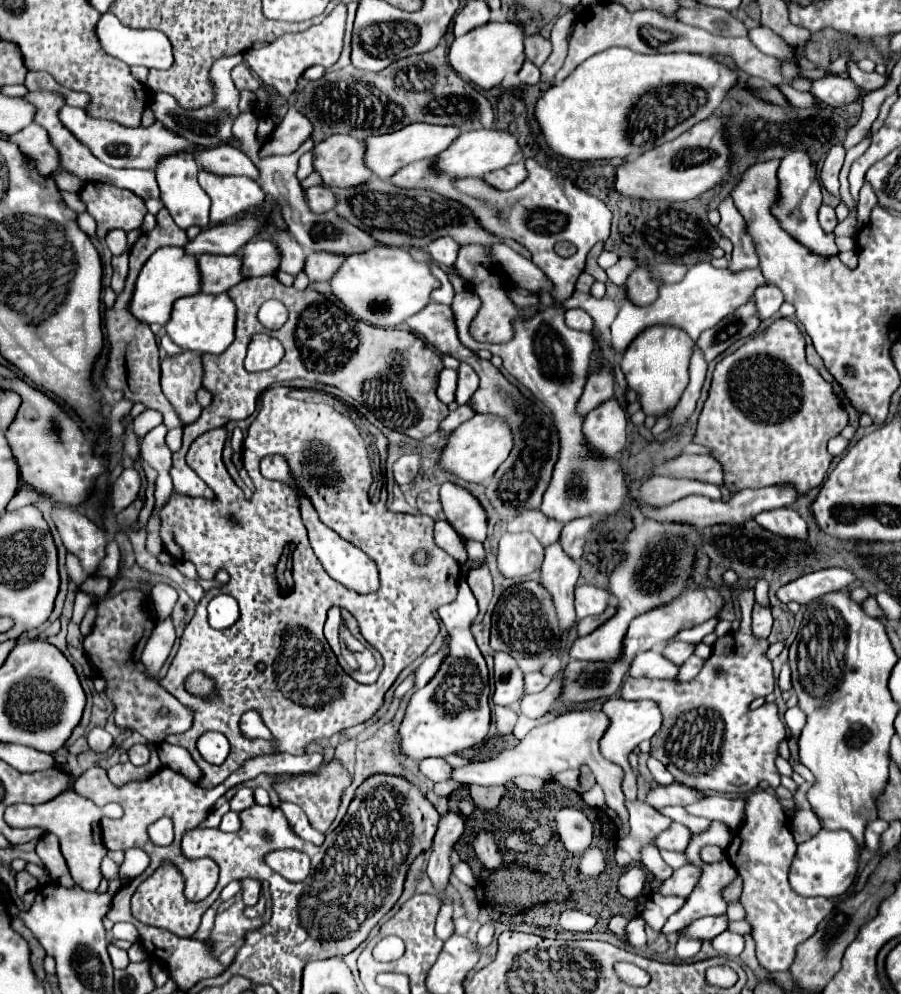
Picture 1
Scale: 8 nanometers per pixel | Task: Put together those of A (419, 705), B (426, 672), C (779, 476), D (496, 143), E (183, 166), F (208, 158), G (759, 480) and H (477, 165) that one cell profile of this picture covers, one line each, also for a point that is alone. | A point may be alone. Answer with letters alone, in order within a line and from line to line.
A
B
C G
D H
E
F

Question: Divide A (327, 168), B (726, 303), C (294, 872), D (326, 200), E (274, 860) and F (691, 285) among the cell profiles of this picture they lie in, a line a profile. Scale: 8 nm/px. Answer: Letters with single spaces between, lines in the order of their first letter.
A
B F
C E
D

